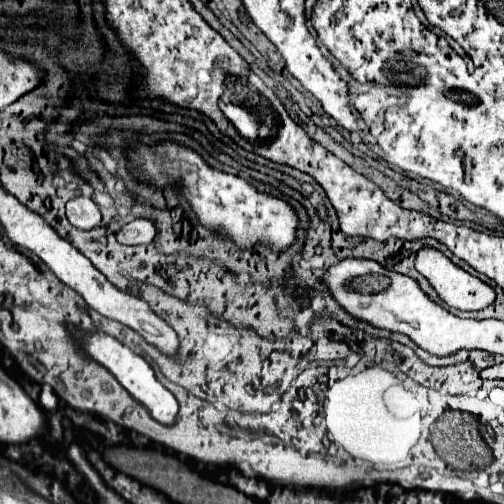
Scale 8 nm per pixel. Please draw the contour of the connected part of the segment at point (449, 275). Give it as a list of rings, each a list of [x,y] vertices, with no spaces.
[[[421,247],[415,253],[415,267],[421,275],[425,275],[429,279],[429,283],[433,285],[433,289],[439,293],[439,297],[455,309],[463,309],[463,311],[479,311],[485,309],[489,305],[493,305],[495,301],[495,289],[489,287],[485,281],[481,281],[479,277],[467,273],[465,269],[461,269],[459,265],[455,265],[449,257],[445,257],[439,249],[435,247]]]

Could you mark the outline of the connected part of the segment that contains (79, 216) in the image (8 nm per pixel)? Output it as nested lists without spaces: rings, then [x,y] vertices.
[[[71,205],[71,209],[67,209],[67,219],[73,227],[89,231],[95,229],[101,223],[101,213],[99,209],[83,209],[85,205]]]

